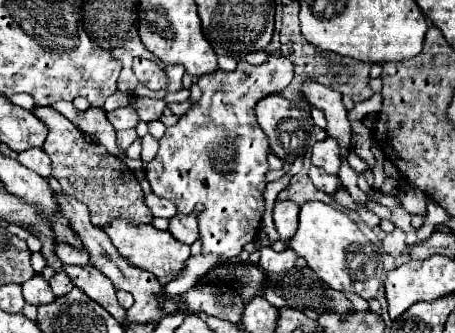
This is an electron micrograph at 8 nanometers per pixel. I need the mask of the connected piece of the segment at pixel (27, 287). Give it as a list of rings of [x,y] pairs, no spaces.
[[[35,273],[29,281],[25,281],[23,285],[23,297],[27,303],[31,305],[45,305],[45,303],[51,303],[55,299],[49,283],[43,279],[41,273]]]

